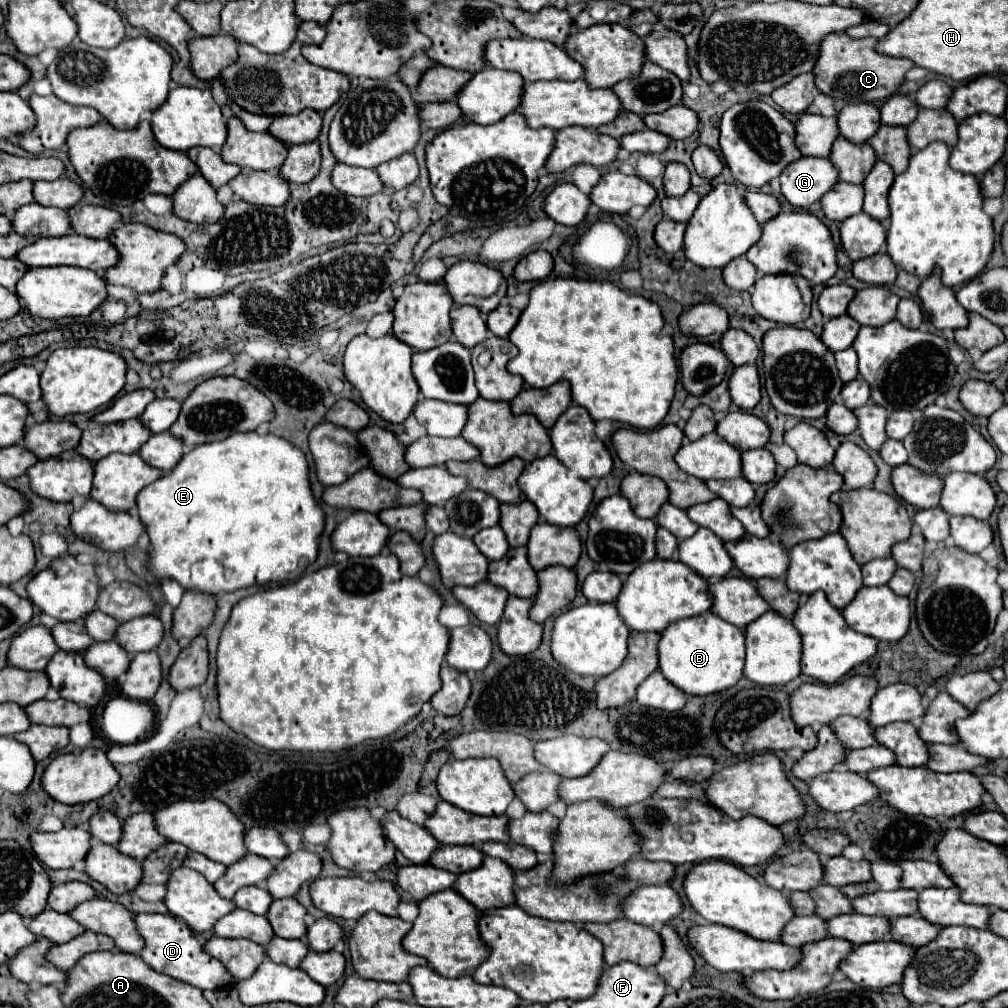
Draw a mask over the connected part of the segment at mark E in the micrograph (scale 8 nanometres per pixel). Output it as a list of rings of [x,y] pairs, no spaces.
[[[254,431],[234,433],[234,435],[226,437],[224,441],[198,445],[198,447],[190,449],[186,455],[182,455],[178,465],[168,475],[162,475],[160,479],[156,479],[148,487],[144,487],[138,493],[136,501],[138,501],[140,521],[144,523],[146,533],[150,537],[150,553],[148,553],[146,569],[156,577],[156,581],[172,579],[172,581],[178,581],[182,585],[182,589],[186,589],[186,591],[200,591],[200,593],[208,593],[208,595],[228,593],[228,591],[236,591],[236,589],[252,587],[252,585],[264,585],[270,581],[272,583],[286,583],[286,581],[298,579],[302,575],[302,571],[310,563],[314,563],[314,559],[318,555],[318,541],[316,539],[324,529],[324,511],[318,507],[318,503],[312,497],[310,483],[308,483],[306,457],[302,455],[300,449],[294,449],[294,445],[290,445],[286,439],[276,437],[272,433],[266,433],[266,435],[258,435]]]

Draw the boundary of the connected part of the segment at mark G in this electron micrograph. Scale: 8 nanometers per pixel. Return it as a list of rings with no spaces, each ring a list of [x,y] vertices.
[[[802,157],[782,171],[782,195],[794,207],[808,207],[820,201],[822,195],[832,189],[832,185],[838,181],[836,175],[838,173],[830,159]]]

